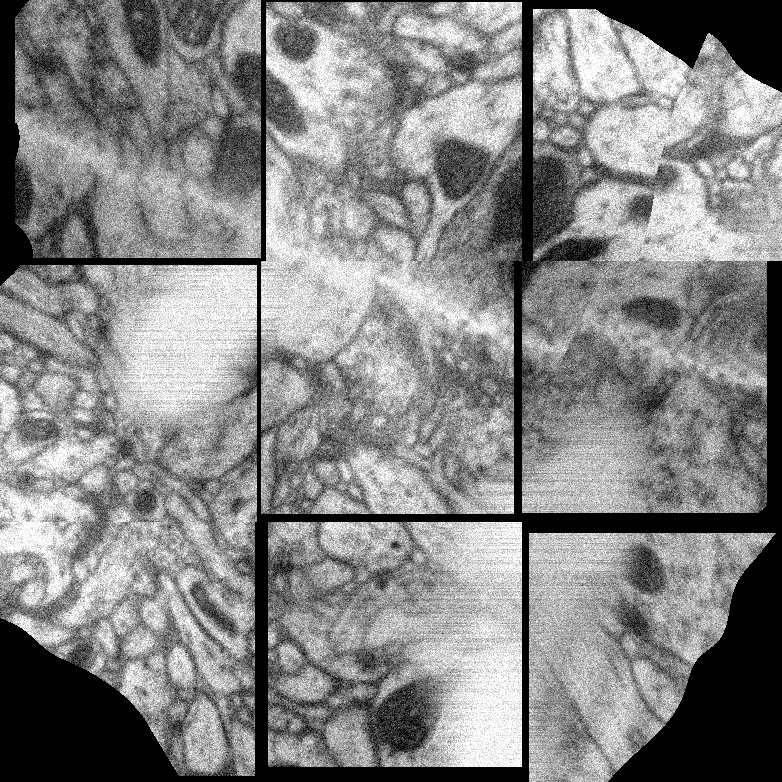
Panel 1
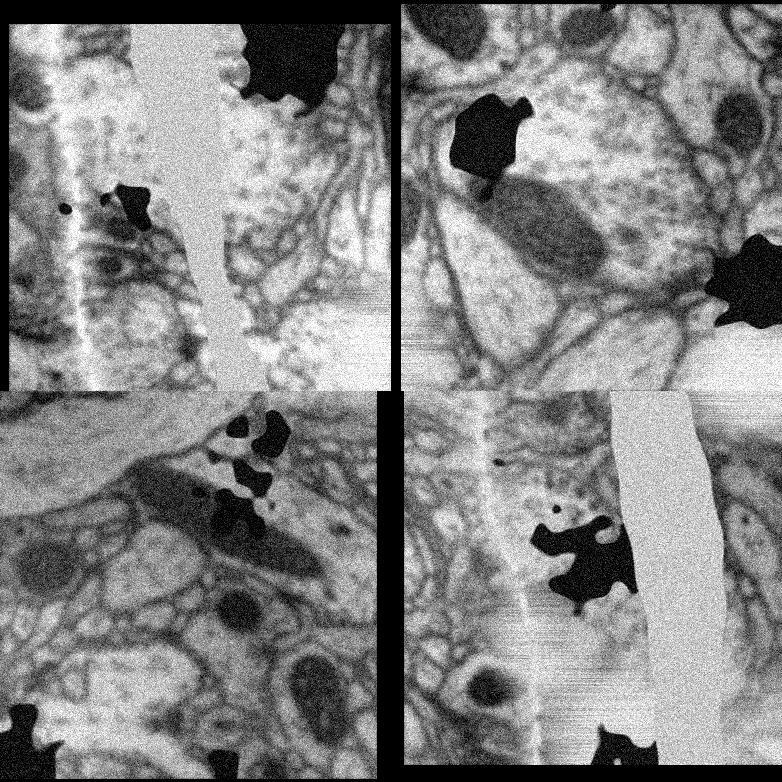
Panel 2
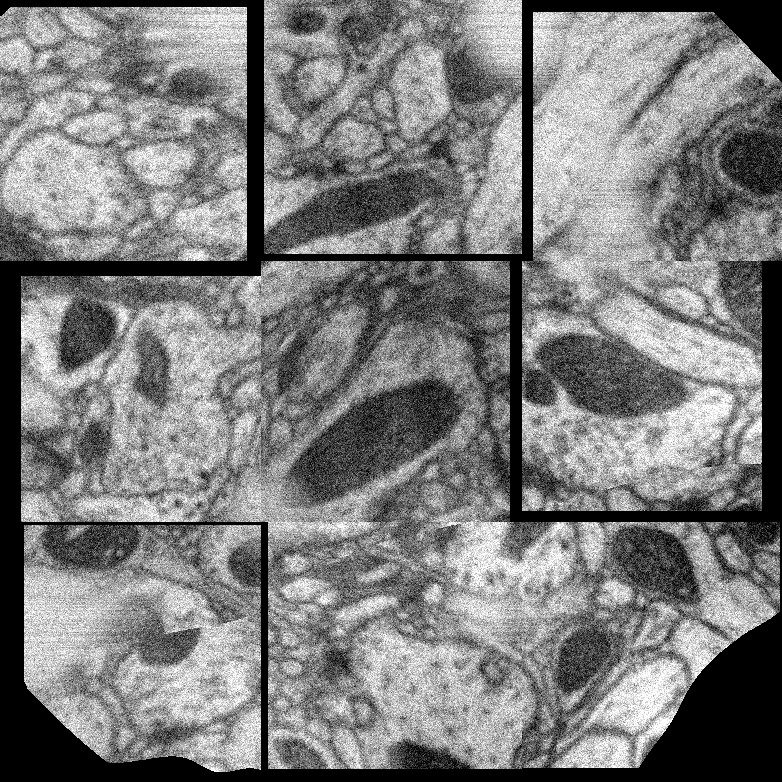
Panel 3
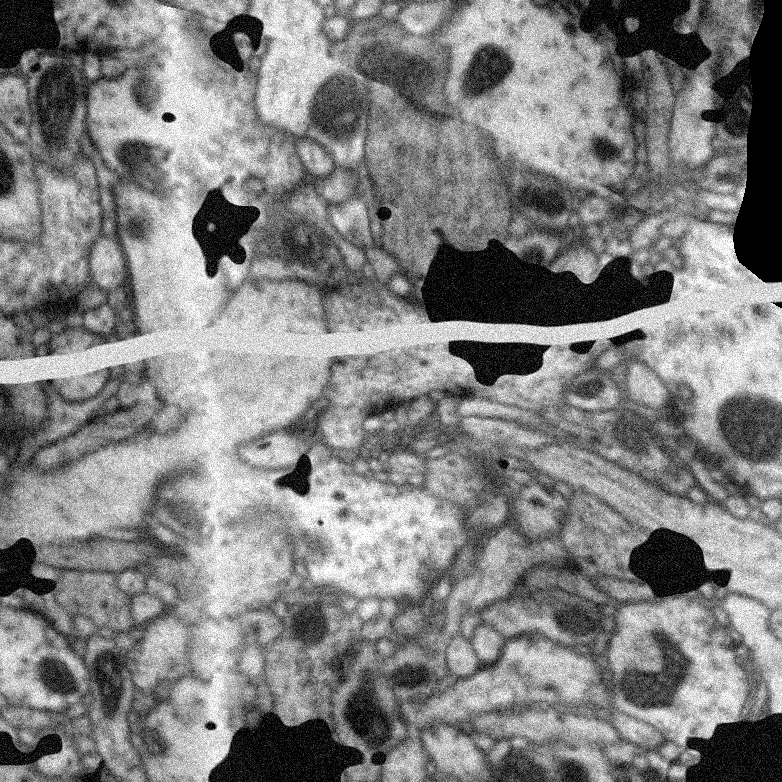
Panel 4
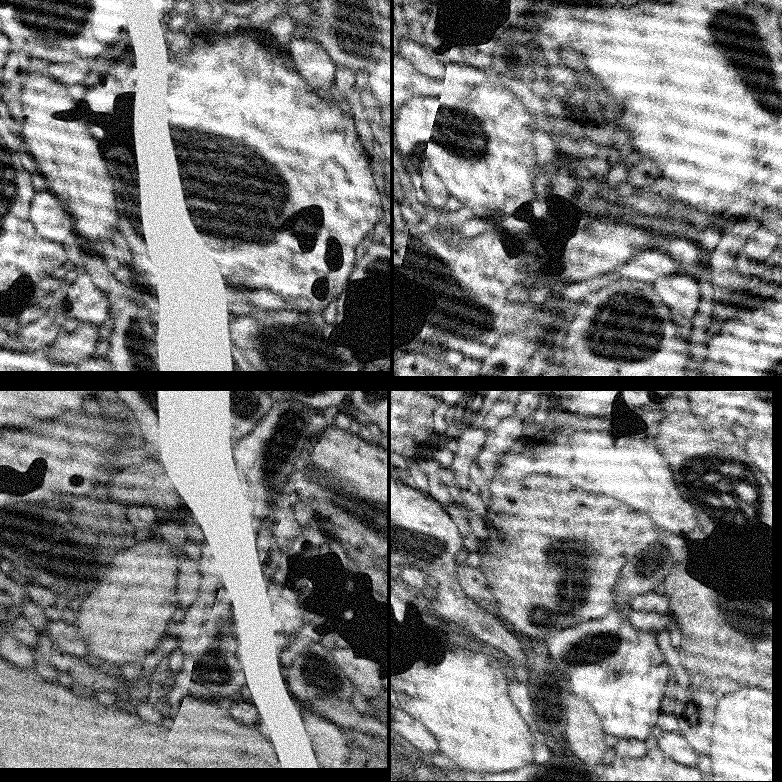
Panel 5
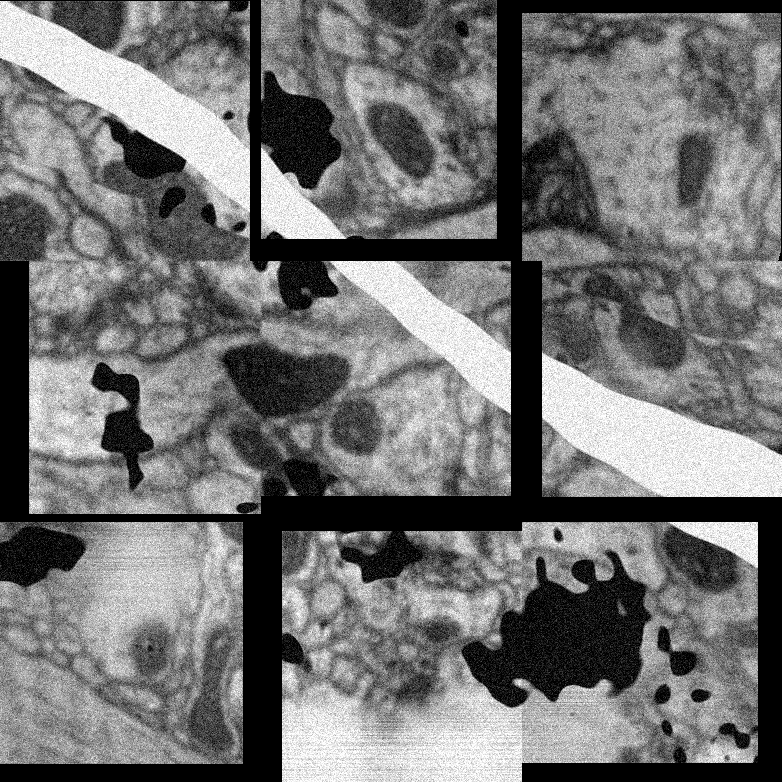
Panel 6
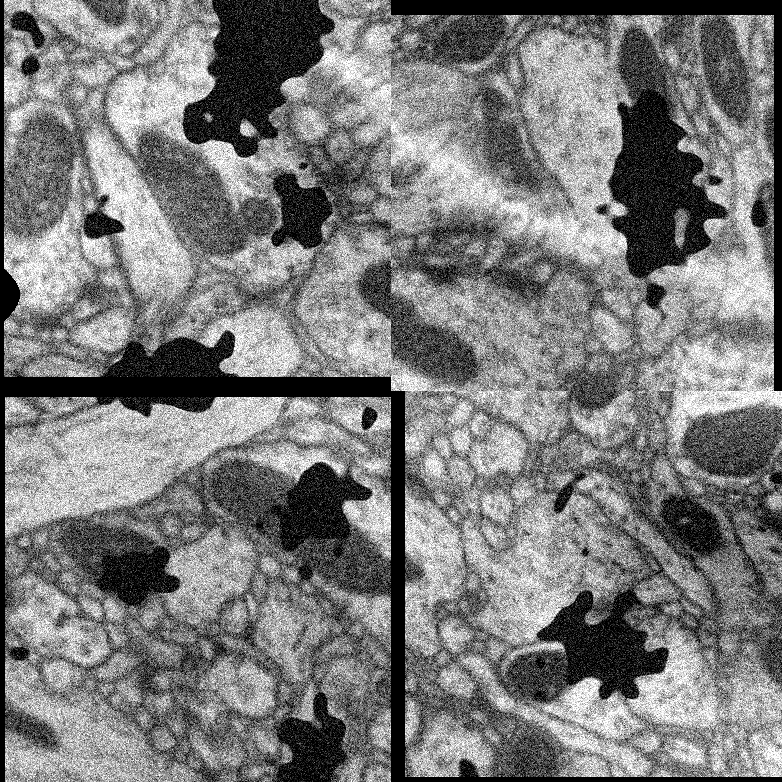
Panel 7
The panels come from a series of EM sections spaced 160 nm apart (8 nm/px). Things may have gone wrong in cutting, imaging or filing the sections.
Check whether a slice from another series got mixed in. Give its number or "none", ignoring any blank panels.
none

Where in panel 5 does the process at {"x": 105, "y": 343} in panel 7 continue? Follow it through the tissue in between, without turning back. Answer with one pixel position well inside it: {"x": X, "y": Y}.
{"x": 84, "y": 303}

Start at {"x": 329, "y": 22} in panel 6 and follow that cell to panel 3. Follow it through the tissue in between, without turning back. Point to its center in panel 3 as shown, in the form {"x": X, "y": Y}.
{"x": 591, "y": 539}

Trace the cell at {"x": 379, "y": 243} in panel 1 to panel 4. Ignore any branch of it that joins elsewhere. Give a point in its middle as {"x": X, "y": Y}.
{"x": 351, "y": 221}

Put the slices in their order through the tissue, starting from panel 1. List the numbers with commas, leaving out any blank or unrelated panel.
1, 4, 2, 7, 3, 5, 6

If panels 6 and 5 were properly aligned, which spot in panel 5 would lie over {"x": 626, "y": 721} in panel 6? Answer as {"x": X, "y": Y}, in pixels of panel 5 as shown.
{"x": 664, "y": 665}

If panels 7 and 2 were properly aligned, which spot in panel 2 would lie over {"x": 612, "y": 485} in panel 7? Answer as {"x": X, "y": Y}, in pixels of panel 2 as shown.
{"x": 577, "y": 448}

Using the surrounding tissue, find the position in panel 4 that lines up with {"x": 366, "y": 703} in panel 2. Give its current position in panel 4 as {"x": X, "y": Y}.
{"x": 419, "y": 703}

